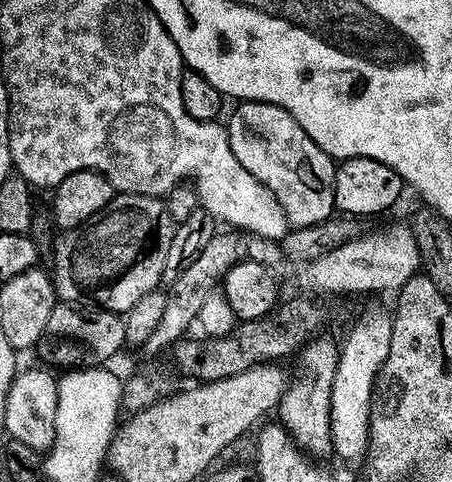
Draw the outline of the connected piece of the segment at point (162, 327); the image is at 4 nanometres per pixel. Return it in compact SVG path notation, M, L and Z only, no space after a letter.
M219 231L212 238L212 242L208 242L208 246L204 246L204 250L200 250L200 258L196 258L196 262L192 262L192 266L188 266L188 270L184 270L180 274L180 278L176 278L176 282L169 285L168 291L165 293L167 306L164 308L164 314L157 323L156 330L149 335L144 345L144 352L147 352L148 355L154 356L157 352L172 347L174 343L177 345L190 332L192 318L196 318L196 314L200 314L200 306L204 306L204 302L215 291L216 285L223 279L225 272L233 264L238 263L240 259L238 240L234 236L229 236L229 234L234 234L226 232Z

